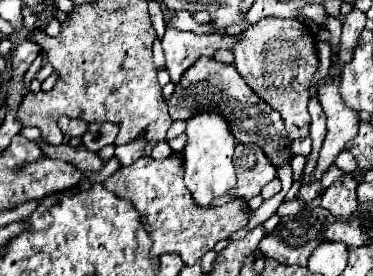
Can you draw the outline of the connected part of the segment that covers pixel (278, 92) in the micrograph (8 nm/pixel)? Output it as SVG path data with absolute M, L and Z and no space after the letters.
M267 17L267 19L261 19L257 25L261 25L261 29L255 29L255 27L249 27L247 31L245 31L245 35L239 35L239 37L243 37L243 41L239 41L235 47L233 47L233 55L235 55L235 69L239 71L239 75L245 79L245 83L265 101L265 103L269 103L275 111L279 111L279 115L283 117L283 121L285 121L285 127L287 127L287 133L289 133L289 139L303 139L303 137L307 137L309 135L309 125L311 125L311 117L309 117L309 111L307 111L307 103L309 103L309 83L313 81L313 75L315 75L315 71L317 71L317 67L319 67L319 57L317 57L317 49L315 49L315 37L313 37L313 33L311 33L311 29L307 27L307 23L305 21L301 21L301 19L279 19L279 17Z

